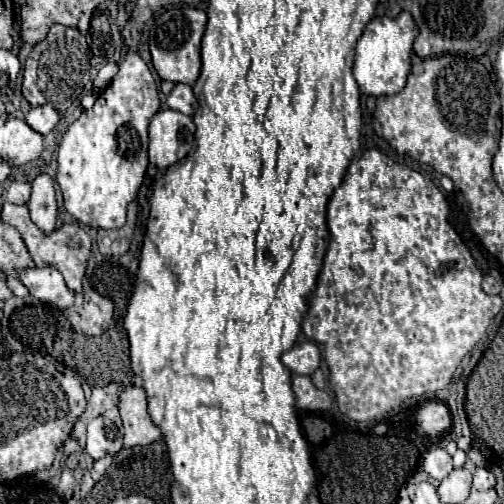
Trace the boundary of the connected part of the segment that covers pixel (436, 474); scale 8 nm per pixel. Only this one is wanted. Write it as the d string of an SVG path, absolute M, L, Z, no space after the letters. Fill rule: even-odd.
M432 447L426 457L424 457L424 471L436 479L442 481L450 471L452 471L452 457L446 453L446 449L442 447Z

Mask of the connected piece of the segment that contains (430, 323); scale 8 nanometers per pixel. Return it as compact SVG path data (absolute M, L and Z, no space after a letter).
M378 149L366 151L360 159L352 161L348 167L348 173L342 181L342 185L332 193L328 203L328 229L330 229L330 245L324 257L324 267L318 275L316 291L310 295L310 309L302 323L302 333L306 339L320 345L324 351L328 369L330 369L330 387L336 393L336 401L340 411L350 417L352 421L372 421L378 417L384 417L386 413L398 409L406 399L432 395L444 387L450 385L452 375L456 367L460 365L462 357L484 337L490 321L498 315L502 303L500 295L488 295L482 291L482 271L476 267L470 251L462 243L458 233L448 223L448 201L444 193L426 177L422 177L418 171L394 163L390 157L380 153Z

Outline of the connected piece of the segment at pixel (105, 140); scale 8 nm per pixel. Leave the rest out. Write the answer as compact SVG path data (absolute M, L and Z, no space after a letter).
M128 53L120 65L118 73L106 87L106 91L96 99L90 111L84 111L66 131L58 149L58 185L62 191L64 207L78 223L90 225L94 229L120 229L126 223L126 207L136 199L138 187L142 185L148 167L148 125L152 115L160 109L158 85L138 53Z

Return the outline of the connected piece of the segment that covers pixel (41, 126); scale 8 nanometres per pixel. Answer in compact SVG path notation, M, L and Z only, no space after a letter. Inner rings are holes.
M50 105L34 107L34 109L30 109L30 111L26 113L24 121L26 121L34 131L38 131L38 133L42 133L42 135L48 135L48 133L54 129L54 125L58 123L58 111L56 111L54 107L50 107Z

